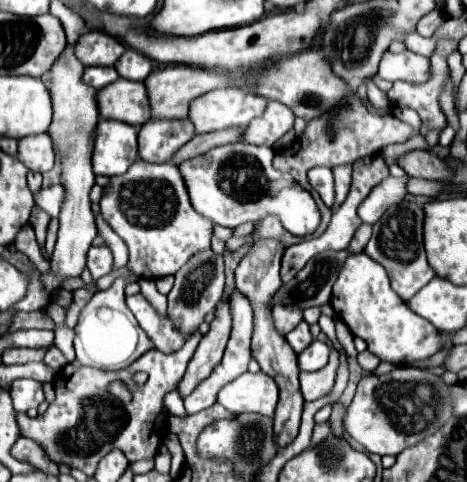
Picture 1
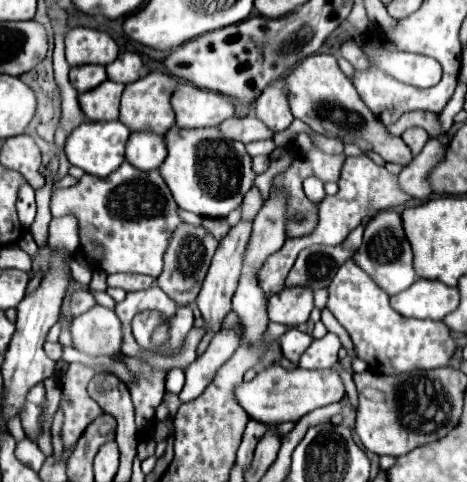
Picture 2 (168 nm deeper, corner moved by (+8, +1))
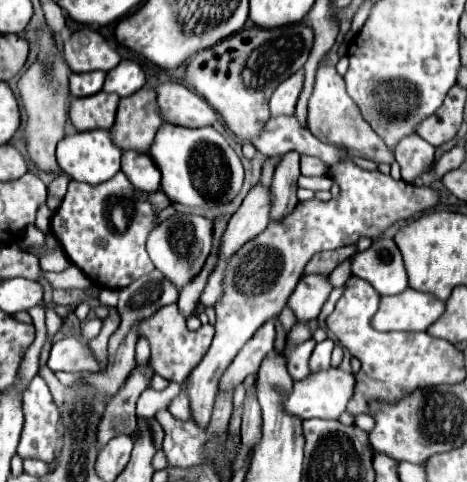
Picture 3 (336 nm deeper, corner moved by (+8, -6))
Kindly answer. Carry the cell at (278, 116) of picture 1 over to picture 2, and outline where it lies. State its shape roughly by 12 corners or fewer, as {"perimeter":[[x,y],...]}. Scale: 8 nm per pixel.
{"perimeter":[[282,82],[256,98],[254,116],[274,134],[292,124]]}

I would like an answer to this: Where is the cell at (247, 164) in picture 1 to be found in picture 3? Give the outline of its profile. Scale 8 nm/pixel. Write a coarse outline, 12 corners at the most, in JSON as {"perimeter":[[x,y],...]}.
{"perimeter":[[162,123],[150,157],[168,199],[230,203],[240,157],[212,125]]}

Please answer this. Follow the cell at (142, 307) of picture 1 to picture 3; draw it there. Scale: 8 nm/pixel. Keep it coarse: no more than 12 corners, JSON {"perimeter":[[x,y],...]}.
{"perimeter":[[178,305],[140,325],[154,371],[182,383],[206,355],[214,327],[190,333]]}

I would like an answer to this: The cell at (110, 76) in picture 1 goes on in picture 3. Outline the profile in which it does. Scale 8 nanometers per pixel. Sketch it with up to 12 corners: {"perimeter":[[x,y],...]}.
{"perimeter":[[104,71],[72,73],[72,97],[88,97],[102,89]]}

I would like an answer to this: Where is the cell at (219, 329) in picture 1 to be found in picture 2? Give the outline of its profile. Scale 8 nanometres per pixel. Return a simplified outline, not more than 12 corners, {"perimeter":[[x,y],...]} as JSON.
{"perimeter":[[250,222],[220,242],[196,298],[206,332],[232,310]]}

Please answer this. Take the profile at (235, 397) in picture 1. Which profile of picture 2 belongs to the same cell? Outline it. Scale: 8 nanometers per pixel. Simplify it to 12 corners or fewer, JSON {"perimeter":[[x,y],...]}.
{"perimeter":[[278,364],[234,396],[262,424],[296,422],[340,402],[334,370]]}

